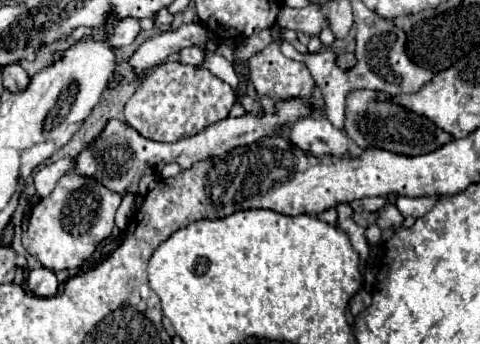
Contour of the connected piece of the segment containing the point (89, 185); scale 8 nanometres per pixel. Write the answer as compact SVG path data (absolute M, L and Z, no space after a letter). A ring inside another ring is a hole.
M64 174L52 194L34 206L28 222L26 236L22 236L24 248L50 270L72 270L84 264L96 250L96 246L110 236L114 228L114 214L122 196L102 188L96 180L86 180L78 174Z

